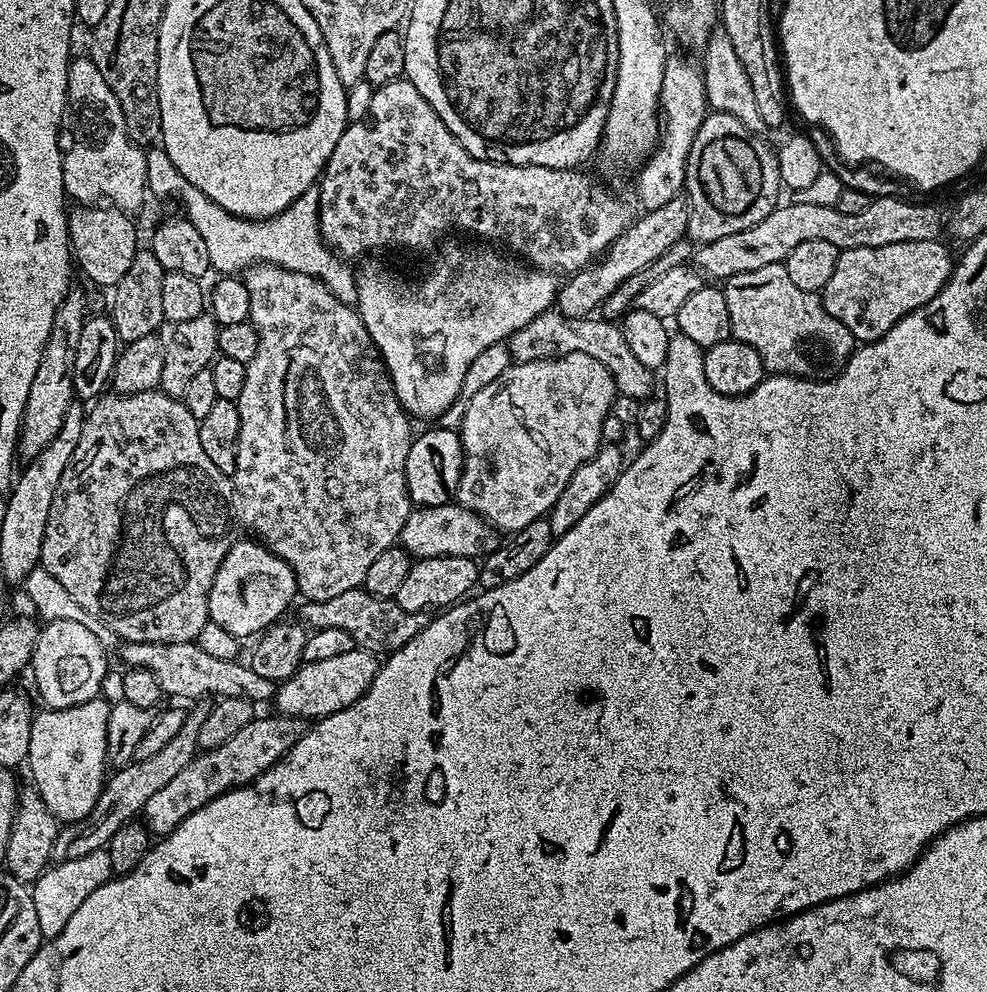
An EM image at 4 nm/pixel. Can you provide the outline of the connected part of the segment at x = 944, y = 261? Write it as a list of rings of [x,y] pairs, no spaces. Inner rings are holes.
[[[919,240],[918,242],[890,242],[886,246],[870,246],[869,248],[846,248],[838,258],[838,266],[834,266],[834,274],[830,282],[826,282],[822,299],[826,310],[850,330],[857,342],[867,342],[882,338],[906,314],[918,310],[928,304],[946,286],[952,277],[954,256],[940,240]]]

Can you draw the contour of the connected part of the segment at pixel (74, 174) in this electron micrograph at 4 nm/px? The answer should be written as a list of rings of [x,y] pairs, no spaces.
[[[77,55],[68,65],[68,107],[64,109],[60,123],[64,191],[71,199],[73,196],[76,199],[75,203],[80,206],[96,206],[103,202],[129,214],[136,214],[144,204],[144,196],[149,195],[148,158],[145,149],[128,137],[122,106],[118,98],[114,98],[114,90],[106,86],[102,70],[94,66],[91,55],[79,56]]]

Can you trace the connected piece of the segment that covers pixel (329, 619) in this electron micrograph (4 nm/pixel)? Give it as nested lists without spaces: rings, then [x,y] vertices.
[[[363,587],[346,590],[346,594],[337,594],[334,598],[310,600],[301,605],[299,623],[312,630],[346,630],[346,634],[354,638],[357,646],[373,654],[391,654],[398,651],[402,646],[406,646],[406,642],[410,642],[410,638],[419,634],[430,619],[428,612],[407,612],[396,604],[395,599],[374,598],[364,591]]]

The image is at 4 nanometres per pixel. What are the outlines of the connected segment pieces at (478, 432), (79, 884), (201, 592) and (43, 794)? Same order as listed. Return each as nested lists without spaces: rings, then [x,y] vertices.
[[[566,354],[553,360],[513,363],[511,368],[498,374],[490,386],[478,390],[478,394],[465,403],[464,417],[458,425],[464,465],[455,503],[477,512],[500,534],[517,532],[530,526],[530,522],[547,517],[554,502],[558,502],[558,494],[566,490],[570,474],[600,448],[603,419],[611,413],[617,395],[610,370],[606,370],[598,358],[590,358],[590,354]]]
[[[107,848],[94,850],[94,854],[85,854],[82,858],[70,858],[53,863],[45,868],[44,873],[31,885],[34,898],[34,911],[38,914],[38,930],[45,941],[54,939],[70,922],[74,910],[94,894],[107,880],[113,879],[110,866],[110,854]]]
[[[130,392],[127,394],[105,394],[87,409],[82,438],[78,438],[78,446],[74,454],[70,454],[70,466],[62,470],[62,478],[54,490],[54,502],[50,502],[50,518],[46,518],[46,534],[40,547],[39,567],[49,572],[58,582],[62,582],[62,590],[70,593],[70,598],[86,610],[86,614],[94,614],[121,641],[129,644],[150,642],[151,644],[193,643],[202,630],[202,626],[210,623],[208,619],[208,599],[210,586],[222,566],[222,558],[232,549],[234,535],[234,513],[232,511],[232,482],[229,476],[222,474],[210,457],[202,451],[202,438],[198,438],[200,421],[186,410],[183,399],[168,396],[165,392]]]
[[[95,698],[78,705],[74,714],[41,710],[32,717],[26,768],[32,771],[31,783],[40,800],[46,802],[46,810],[50,810],[50,814],[54,814],[61,825],[86,818],[86,814],[94,810],[104,788],[104,764],[109,761],[107,716],[110,704],[102,699]]]

